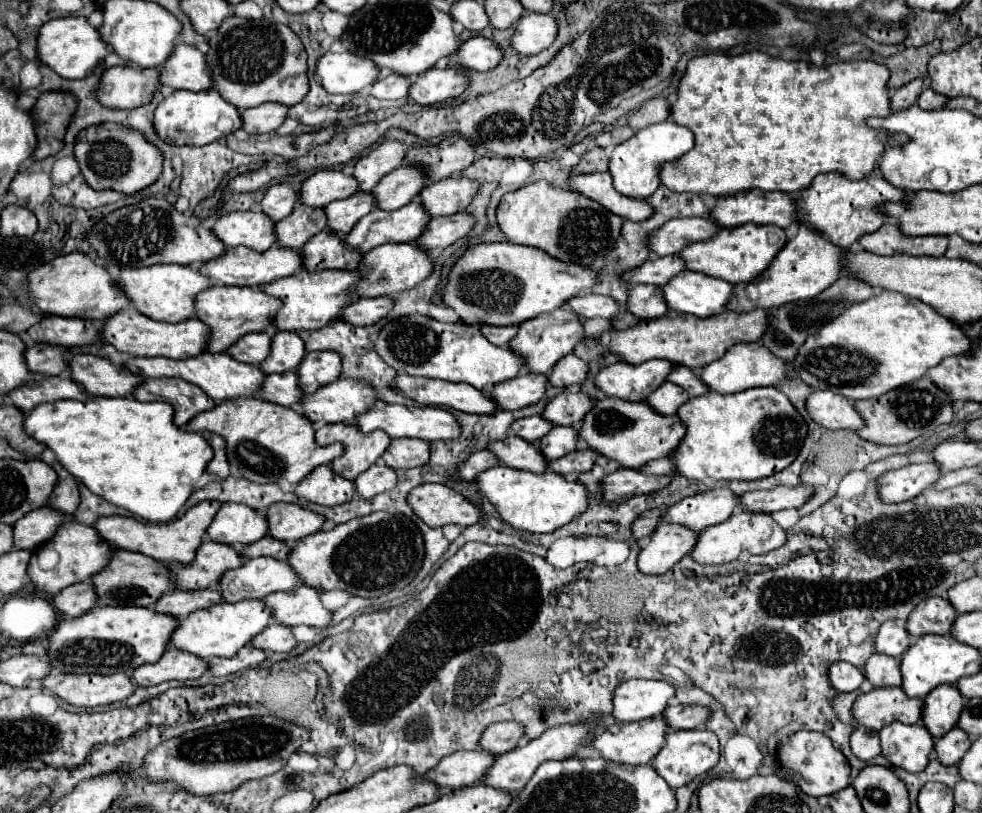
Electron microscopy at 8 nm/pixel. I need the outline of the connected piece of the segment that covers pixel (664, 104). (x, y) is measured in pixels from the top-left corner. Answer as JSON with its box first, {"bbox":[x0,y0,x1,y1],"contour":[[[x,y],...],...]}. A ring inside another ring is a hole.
{"bbox":[627,98,669,130],"contour":[[[655,98],[655,100],[647,100],[637,112],[633,112],[627,124],[633,130],[641,130],[651,124],[663,122],[667,118],[669,118],[669,102],[663,98]]]}

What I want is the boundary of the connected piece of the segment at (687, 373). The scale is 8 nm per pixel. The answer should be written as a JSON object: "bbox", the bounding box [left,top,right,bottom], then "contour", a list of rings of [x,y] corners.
{"bbox":[667,366,707,396],"contour":[[[675,366],[669,376],[667,376],[667,382],[673,382],[677,386],[681,386],[689,396],[703,396],[707,394],[707,386],[701,382],[701,378],[691,370],[691,368],[685,368],[685,366]]]}

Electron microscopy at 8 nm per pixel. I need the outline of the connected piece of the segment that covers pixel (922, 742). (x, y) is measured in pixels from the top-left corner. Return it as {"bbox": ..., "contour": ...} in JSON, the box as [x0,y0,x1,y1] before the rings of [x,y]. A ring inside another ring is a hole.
{"bbox":[881,722,933,772],"contour":[[[893,722],[881,732],[883,756],[897,768],[907,772],[921,772],[929,764],[929,754],[933,752],[933,738],[923,728],[923,724],[903,724]]]}

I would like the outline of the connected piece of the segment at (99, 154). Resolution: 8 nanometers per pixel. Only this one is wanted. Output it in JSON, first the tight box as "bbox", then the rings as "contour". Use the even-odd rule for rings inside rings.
{"bbox":[75,124,163,194],"contour":[[[99,124],[79,132],[75,142],[75,158],[87,184],[95,190],[135,194],[157,182],[163,172],[163,154],[159,154],[159,148],[147,142],[141,132],[135,132],[125,124]]]}

